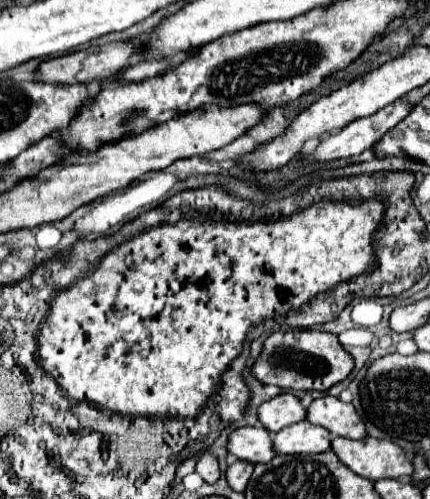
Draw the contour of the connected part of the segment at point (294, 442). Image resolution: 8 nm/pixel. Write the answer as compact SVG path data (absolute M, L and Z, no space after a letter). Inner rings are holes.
M307 420L291 424L273 436L275 454L313 454L331 446L331 434Z

